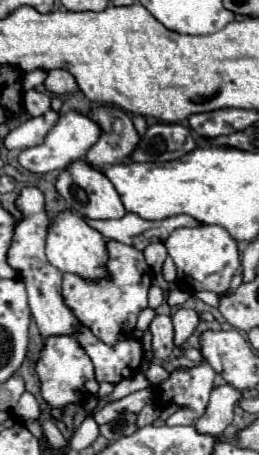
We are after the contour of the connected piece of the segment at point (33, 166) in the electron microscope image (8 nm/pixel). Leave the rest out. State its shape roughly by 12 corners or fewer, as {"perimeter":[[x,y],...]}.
{"perimeter":[[64,113],[46,139],[20,153],[34,173],[84,159],[102,129],[88,115]]}

